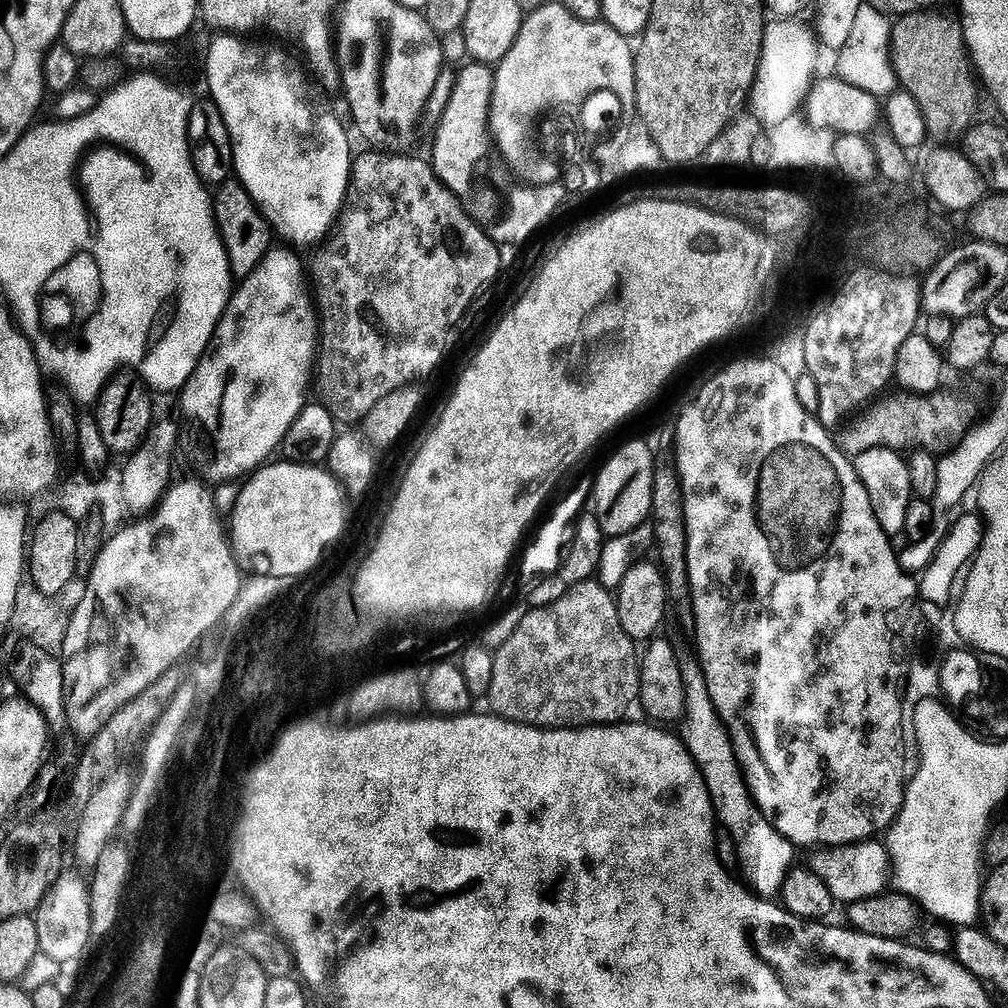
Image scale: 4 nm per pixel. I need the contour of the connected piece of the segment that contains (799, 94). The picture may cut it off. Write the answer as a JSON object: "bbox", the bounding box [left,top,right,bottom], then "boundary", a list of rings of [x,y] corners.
{"bbox":[750,18,818,126],"boundary":[[[776,18],[765,27],[760,51],[760,65],[756,68],[756,81],[750,93],[751,111],[765,125],[773,126],[783,119],[797,115],[796,107],[805,103],[813,87],[812,75],[816,72],[818,40],[813,29],[796,18]]]}

